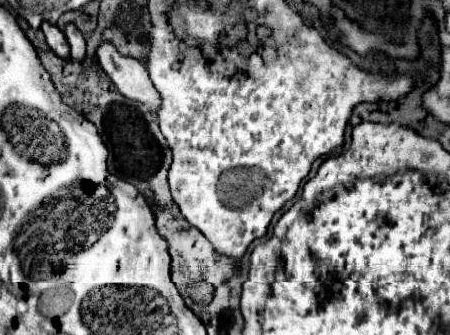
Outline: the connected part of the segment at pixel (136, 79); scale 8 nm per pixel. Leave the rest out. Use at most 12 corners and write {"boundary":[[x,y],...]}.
{"boundary":[[97,49],[97,61],[119,93],[145,103],[157,117],[159,91],[147,67],[115,51]]}

